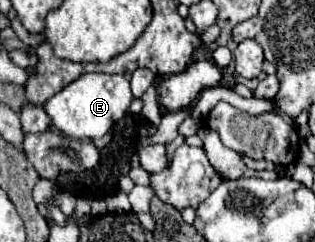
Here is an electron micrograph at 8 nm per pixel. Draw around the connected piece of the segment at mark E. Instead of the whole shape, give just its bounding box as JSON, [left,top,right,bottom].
[44,73,132,139]

